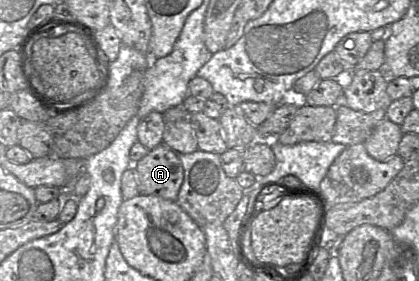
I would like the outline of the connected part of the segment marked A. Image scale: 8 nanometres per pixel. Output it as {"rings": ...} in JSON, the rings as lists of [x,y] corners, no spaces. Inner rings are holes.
{"rings":[[[161,144],[150,150],[147,155],[139,161],[133,162],[133,168],[140,195],[153,195],[176,201],[184,180],[184,169],[175,151]]]}

